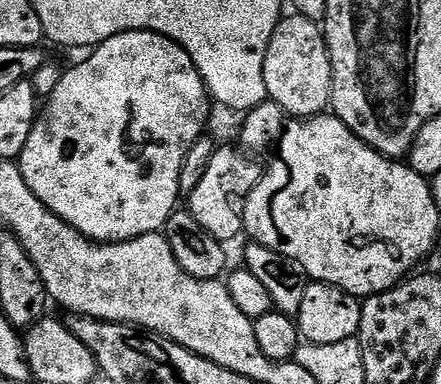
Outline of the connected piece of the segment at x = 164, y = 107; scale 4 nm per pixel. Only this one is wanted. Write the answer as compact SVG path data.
M128 31L119 33L88 52L89 55L82 63L74 65L70 71L66 70L61 76L59 85L55 85L52 95L48 96L46 105L38 114L37 122L31 129L31 137L27 137L27 145L23 149L19 166L27 185L31 185L31 193L51 209L67 225L71 225L80 235L85 235L98 243L122 243L128 239L138 239L144 235L156 235L165 226L165 222L178 210L179 173L183 169L183 161L191 149L193 142L206 134L205 122L209 119L211 100L209 92L205 90L205 82L199 77L191 57L175 41L163 37L159 33L150 31Z

